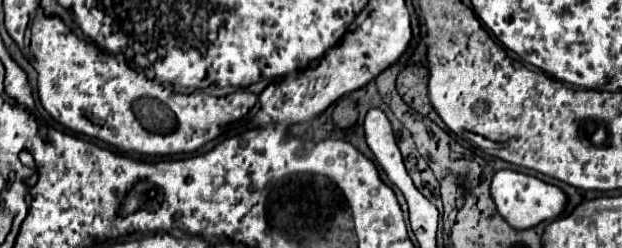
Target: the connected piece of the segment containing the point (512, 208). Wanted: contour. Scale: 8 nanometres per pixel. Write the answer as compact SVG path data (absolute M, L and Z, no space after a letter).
M501 170L493 176L491 182L491 196L497 204L499 214L513 226L513 228L531 228L537 226L541 222L549 222L557 216L563 214L563 208L567 204L567 196L551 184L545 184L533 176L521 174L521 172L513 172L513 170Z

